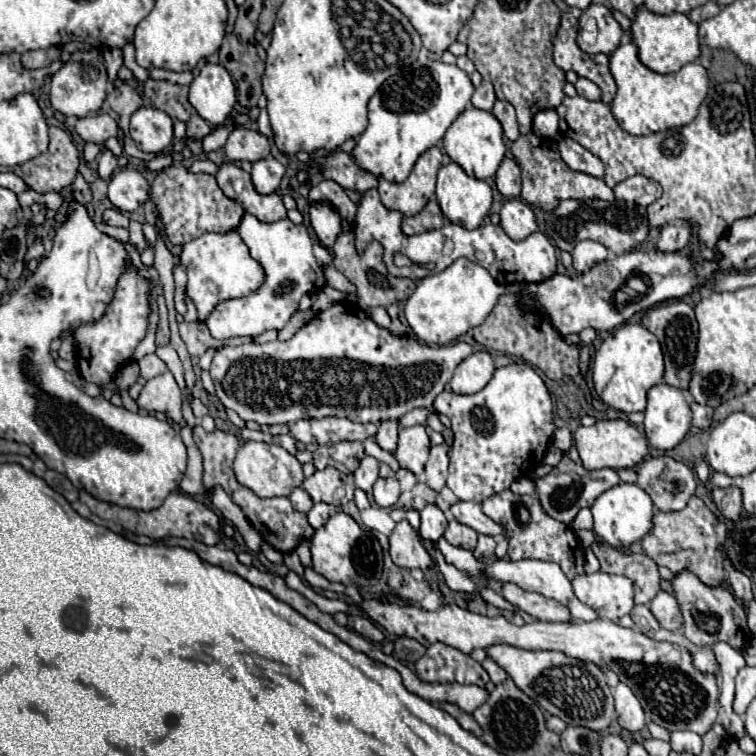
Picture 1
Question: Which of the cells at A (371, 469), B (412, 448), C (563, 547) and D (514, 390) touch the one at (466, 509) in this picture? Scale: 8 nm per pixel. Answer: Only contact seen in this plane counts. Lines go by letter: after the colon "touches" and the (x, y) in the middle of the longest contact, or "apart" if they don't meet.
A: apart
B: apart
C: touches (492, 519)
D: touches (470, 500)

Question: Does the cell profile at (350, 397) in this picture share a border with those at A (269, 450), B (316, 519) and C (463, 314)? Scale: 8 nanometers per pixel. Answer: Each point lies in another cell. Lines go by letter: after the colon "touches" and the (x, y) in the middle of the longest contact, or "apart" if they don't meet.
A: apart
B: apart
C: touches (429, 344)

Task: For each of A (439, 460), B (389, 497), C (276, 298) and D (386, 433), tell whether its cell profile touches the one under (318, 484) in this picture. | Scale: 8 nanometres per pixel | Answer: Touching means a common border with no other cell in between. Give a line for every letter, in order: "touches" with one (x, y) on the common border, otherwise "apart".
A: apart
B: apart
C: apart
D: apart

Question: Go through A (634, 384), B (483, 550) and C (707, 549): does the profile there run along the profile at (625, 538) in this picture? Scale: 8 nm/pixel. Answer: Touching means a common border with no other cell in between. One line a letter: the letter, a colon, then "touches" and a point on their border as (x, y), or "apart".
A: apart
B: apart
C: touches (650, 529)

